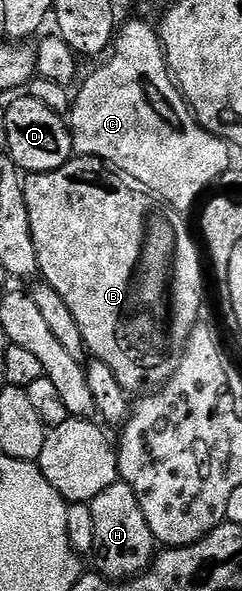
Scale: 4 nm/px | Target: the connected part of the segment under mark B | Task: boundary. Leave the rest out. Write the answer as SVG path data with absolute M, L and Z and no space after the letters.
M77 155L77 156L74 156L74 157L73 157L73 158L72 158L72 159L71 159L71 160L69 160L69 162L68 162L68 163L66 163L66 165L64 165L64 166L63 166L63 167L59 167L59 168L58 168L58 169L56 169L56 170L55 170L55 171L47 171L47 172L46 172L46 173L30 173L30 174L28 174L28 176L26 176L26 177L25 177L25 178L24 178L24 183L25 183L25 198L26 198L26 199L27 199L27 215L31 215L31 239L35 239L35 251L36 251L36 252L37 252L37 258L38 258L38 259L39 259L39 273L40 273L40 276L41 276L41 277L42 277L42 278L43 278L43 281L44 281L44 284L46 284L46 285L50 285L50 287L52 287L52 289L54 289L54 290L55 290L55 291L59 291L59 296L61 296L61 298L62 298L62 299L63 299L63 303L67 303L67 307L71 307L71 315L75 315L75 323L79 323L79 331L83 331L83 339L84 339L84 340L85 340L85 348L86 348L86 350L88 350L88 352L89 352L89 353L90 353L90 354L92 354L92 356L93 356L93 357L94 357L94 358L96 358L96 360L98 360L98 361L102 361L102 362L103 362L103 363L105 363L105 364L106 364L106 365L107 365L107 367L109 367L109 368L110 368L110 369L111 369L111 371L112 371L112 372L113 372L113 373L114 373L114 375L115 375L115 379L117 379L117 380L118 380L118 383L119 383L119 384L120 384L120 385L121 385L121 386L122 386L122 388L124 388L124 389L125 389L125 392L126 392L126 393L128 393L128 394L129 394L129 395L134 395L134 393L137 393L137 394L136 394L136 395L148 395L148 394L150 394L150 393L152 393L152 392L154 392L154 391L156 391L156 390L158 390L158 389L160 389L160 388L161 388L161 386L163 386L163 385L166 385L166 383L167 383L167 382L168 382L168 381L169 381L169 380L170 380L170 379L171 379L171 375L172 375L172 374L173 374L173 372L175 372L175 371L176 371L176 370L177 370L177 368L178 368L178 367L179 367L179 363L180 363L180 362L181 362L181 356L183 356L183 354L184 354L184 353L185 353L185 348L186 348L186 347L187 347L187 343L188 343L188 342L189 342L189 336L191 336L191 334L193 334L193 330L194 330L194 329L196 329L196 328L197 328L197 326L198 326L198 324L199 324L199 322L200 322L200 321L201 321L201 320L202 320L202 317L201 317L201 255L202 255L202 259L203 259L203 253L202 253L202 250L201 250L201 249L200 249L200 248L199 248L199 245L198 245L198 249L199 249L199 250L197 250L197 245L196 245L196 243L195 243L195 242L193 242L193 237L192 237L192 235L191 235L191 234L189 234L189 229L188 229L188 227L187 227L187 226L185 226L185 221L184 221L184 219L183 219L183 218L181 218L181 217L184 217L184 216L182 216L182 214L181 214L181 213L180 213L180 212L178 212L178 210L176 210L176 209L170 209L170 208L168 208L168 207L166 207L166 206L165 206L165 205L164 205L164 204L162 204L162 202L161 202L161 201L160 201L160 200L158 200L158 198L156 198L156 197L154 197L154 196L152 196L152 195L150 195L150 194L149 194L149 193L148 193L148 192L146 192L146 190L144 190L144 189L142 189L142 188L140 188L140 187L134 187L134 186L133 186L133 185L132 185L132 184L130 184L130 182L129 182L129 181L128 181L128 180L126 180L126 178L125 178L125 177L124 177L124 176L122 176L122 174L120 174L120 173L118 173L118 172L117 172L117 170L116 170L116 169L114 169L114 168L112 168L112 167L110 167L110 166L108 166L108 165L106 165L106 164L105 164L105 162L104 162L104 161L101 161L101 160L99 160L99 159L98 159L98 158L97 158L97 157L83 157L83 156L80 156L80 155Z

